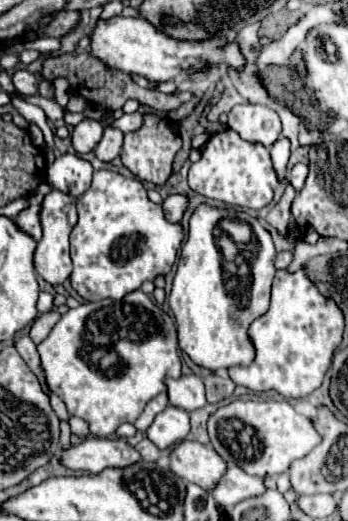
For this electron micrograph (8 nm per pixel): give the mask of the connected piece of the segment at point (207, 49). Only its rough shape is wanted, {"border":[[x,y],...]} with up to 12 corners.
{"border":[[99,18],[89,52],[109,70],[167,82],[221,62],[235,40],[179,42],[143,18]]}

